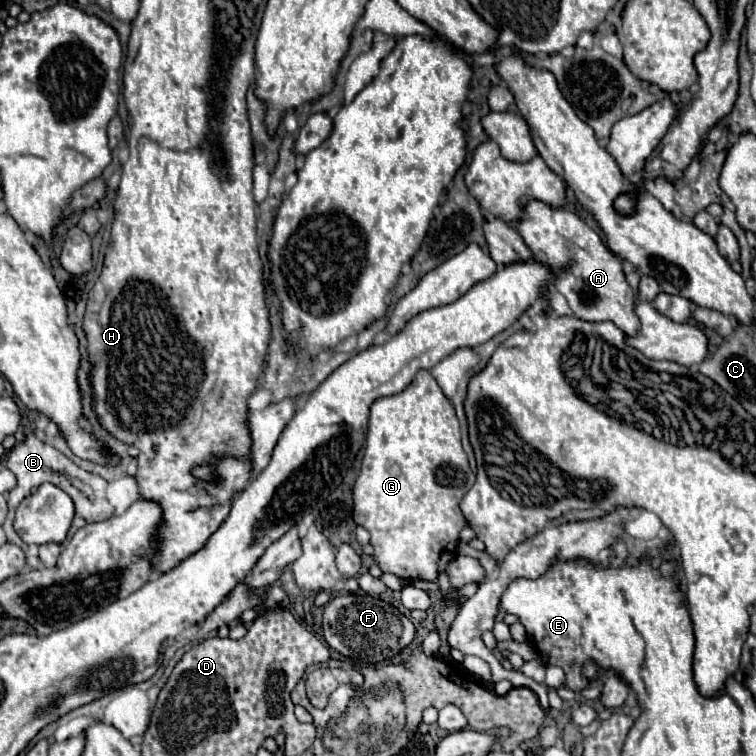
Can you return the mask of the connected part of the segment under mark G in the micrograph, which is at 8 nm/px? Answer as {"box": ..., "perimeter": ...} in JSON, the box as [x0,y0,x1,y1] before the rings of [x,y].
{"box":[354,370,476,582],"perimeter":[[[418,370],[416,378],[412,380],[412,384],[402,390],[400,394],[394,396],[386,396],[386,398],[378,398],[372,408],[370,408],[370,424],[368,424],[368,434],[366,434],[366,452],[364,452],[364,460],[362,460],[362,470],[360,476],[356,478],[354,484],[354,522],[364,526],[370,532],[370,544],[374,546],[374,562],[378,562],[382,572],[390,572],[402,580],[428,580],[428,582],[436,582],[438,574],[446,570],[446,566],[450,564],[450,560],[454,558],[452,554],[458,548],[458,538],[460,538],[460,530],[468,526],[462,510],[460,510],[460,500],[466,496],[466,492],[472,488],[472,484],[476,482],[476,474],[470,470],[468,466],[468,458],[466,452],[462,450],[460,444],[460,424],[454,412],[454,406],[450,404],[450,400],[444,396],[442,388],[438,386],[436,378],[428,372],[428,370]]]}

